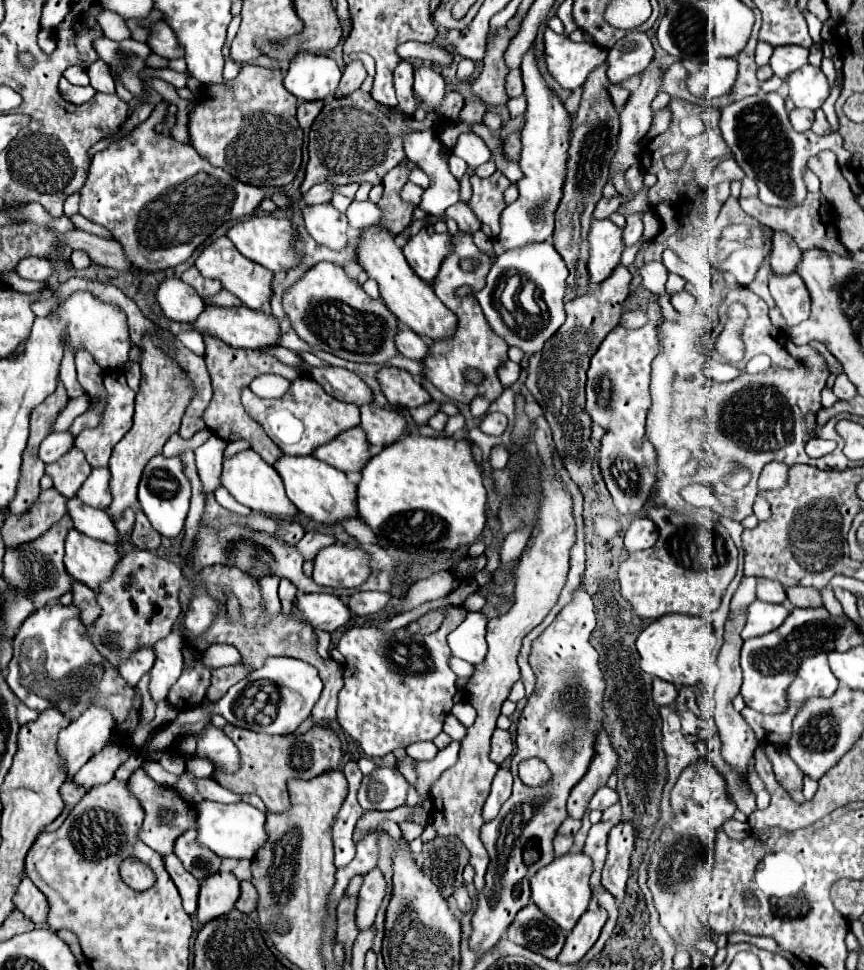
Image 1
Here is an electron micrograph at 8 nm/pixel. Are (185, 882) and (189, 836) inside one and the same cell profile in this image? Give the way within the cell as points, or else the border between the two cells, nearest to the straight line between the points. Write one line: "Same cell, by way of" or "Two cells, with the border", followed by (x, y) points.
Two cells, with the border (173, 854), (176, 854), (176, 857), (180, 859), (184, 869), (201, 882)

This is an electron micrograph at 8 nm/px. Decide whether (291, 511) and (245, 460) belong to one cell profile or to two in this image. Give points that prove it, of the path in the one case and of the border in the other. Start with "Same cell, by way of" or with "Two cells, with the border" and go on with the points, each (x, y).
Same cell, by way of (262, 475)

